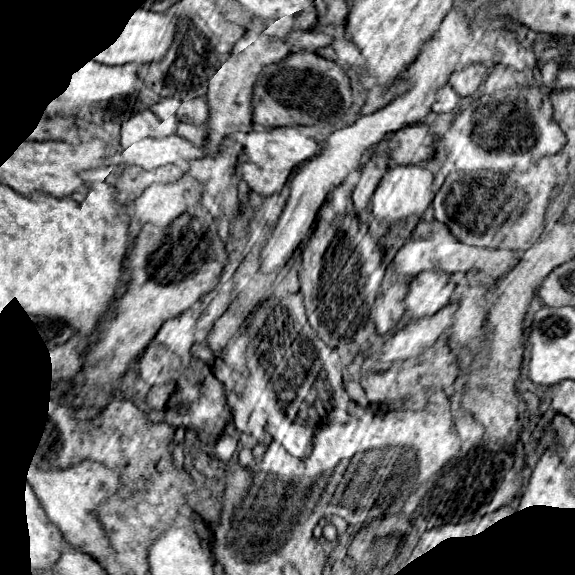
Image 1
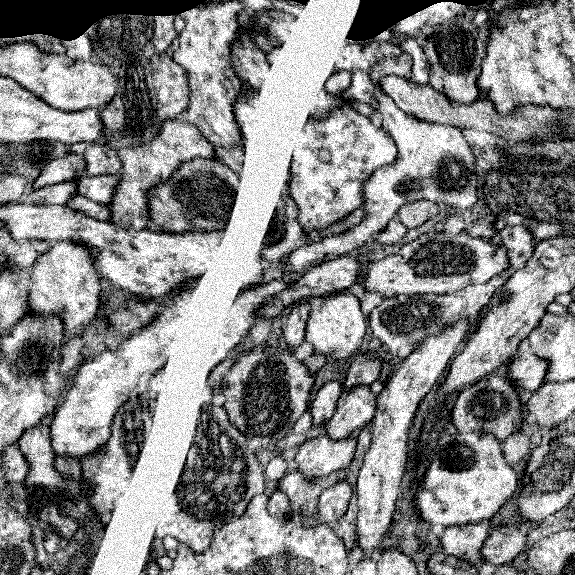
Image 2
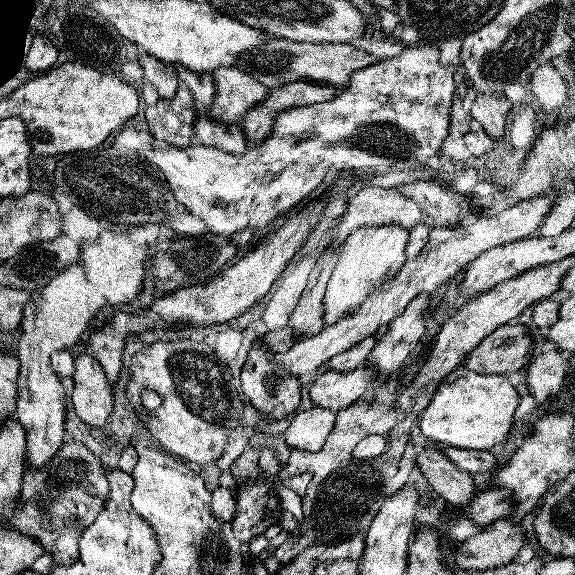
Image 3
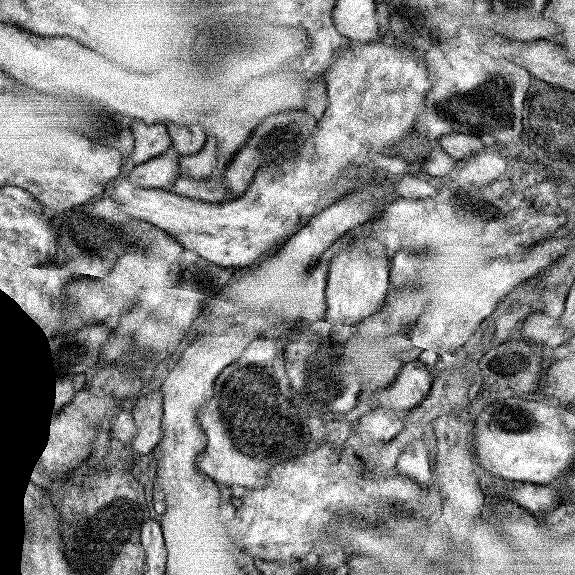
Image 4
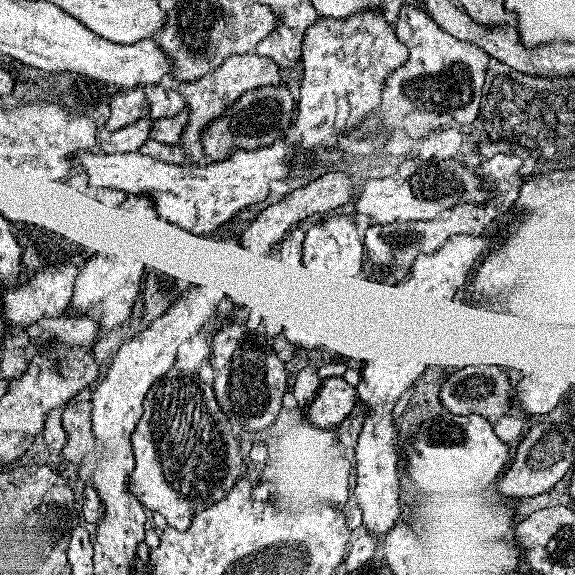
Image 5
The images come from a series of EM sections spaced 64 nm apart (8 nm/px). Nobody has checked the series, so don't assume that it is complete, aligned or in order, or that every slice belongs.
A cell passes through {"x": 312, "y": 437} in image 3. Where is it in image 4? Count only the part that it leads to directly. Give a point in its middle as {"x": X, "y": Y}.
{"x": 377, "y": 428}

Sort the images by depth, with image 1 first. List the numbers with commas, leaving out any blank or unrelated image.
1, 2, 5, 4, 3

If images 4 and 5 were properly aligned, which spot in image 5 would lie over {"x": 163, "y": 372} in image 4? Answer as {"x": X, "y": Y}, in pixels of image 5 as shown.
{"x": 91, "y": 384}

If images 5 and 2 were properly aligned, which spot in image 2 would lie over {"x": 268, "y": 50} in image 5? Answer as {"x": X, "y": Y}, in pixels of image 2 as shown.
{"x": 198, "y": 118}

